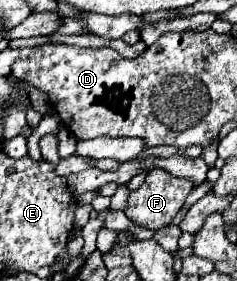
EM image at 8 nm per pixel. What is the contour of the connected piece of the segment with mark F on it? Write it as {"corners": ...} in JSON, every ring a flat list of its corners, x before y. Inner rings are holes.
{"corners":[[150,170,146,174,146,182,138,190,130,192,124,214,142,228,150,228,150,230,164,228,178,214,178,210,182,208,190,190,192,190,192,182,188,182,184,178,176,178,176,176,168,174,166,170]]}

